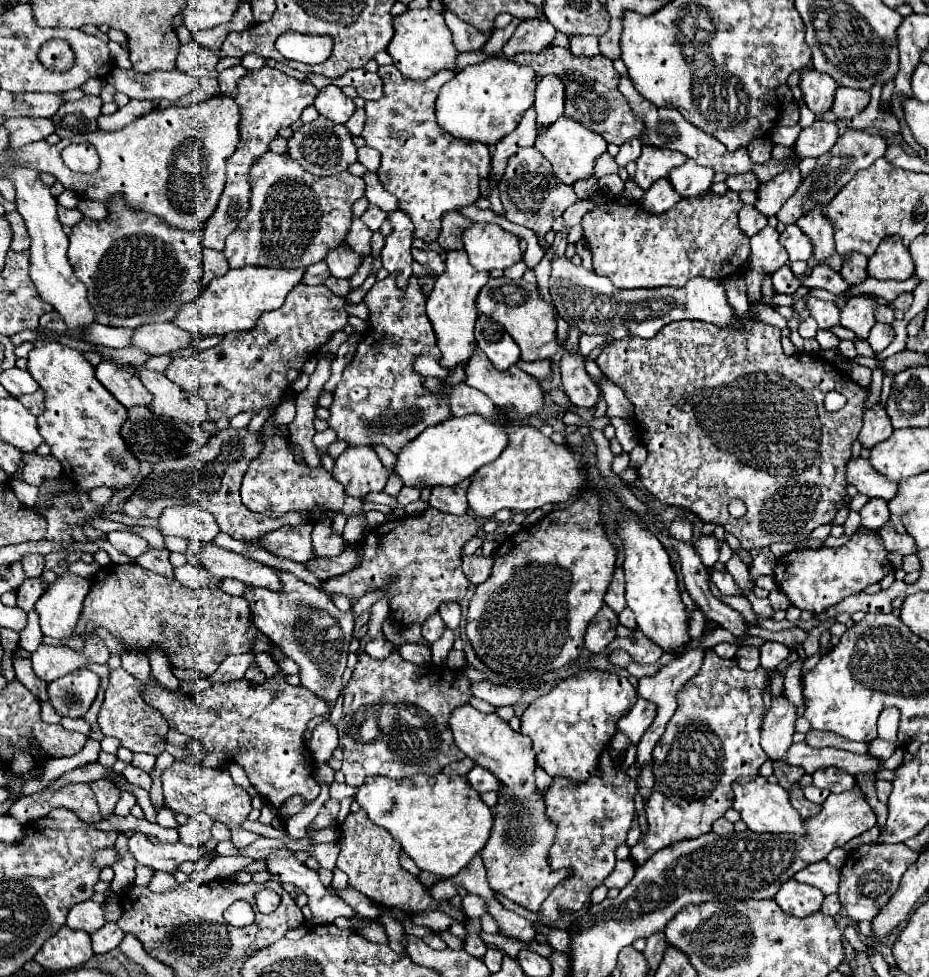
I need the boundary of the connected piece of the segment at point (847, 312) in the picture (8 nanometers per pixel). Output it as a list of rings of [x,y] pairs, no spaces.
[[[864,295],[852,297],[840,309],[840,325],[854,331],[858,339],[868,339],[868,333],[876,323],[874,309],[876,309],[876,303],[870,301],[868,297]]]

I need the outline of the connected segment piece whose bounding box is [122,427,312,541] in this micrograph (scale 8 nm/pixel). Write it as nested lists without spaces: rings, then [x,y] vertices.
[[[224,429],[218,435],[210,437],[198,453],[186,455],[172,461],[162,461],[154,465],[154,471],[146,477],[140,489],[122,505],[122,511],[130,517],[154,517],[158,519],[166,507],[172,505],[198,505],[204,511],[212,513],[220,531],[238,539],[238,541],[256,541],[270,531],[276,531],[284,525],[296,527],[312,523],[312,519],[302,511],[286,513],[284,517],[266,517],[252,513],[240,501],[242,477],[248,471],[250,461],[254,461],[262,451],[262,433],[244,429]]]

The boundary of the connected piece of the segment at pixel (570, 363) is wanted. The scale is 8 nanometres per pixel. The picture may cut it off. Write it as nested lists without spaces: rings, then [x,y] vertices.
[[[580,351],[570,357],[570,353],[564,353],[560,361],[560,373],[562,373],[562,387],[576,407],[586,407],[594,409],[598,403],[598,387],[590,381],[590,375],[584,369],[584,361],[578,361]]]

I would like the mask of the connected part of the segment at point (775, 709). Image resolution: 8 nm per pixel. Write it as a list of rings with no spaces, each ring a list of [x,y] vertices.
[[[780,693],[772,699],[772,707],[762,723],[762,749],[770,759],[782,759],[792,745],[796,731],[796,707]]]

